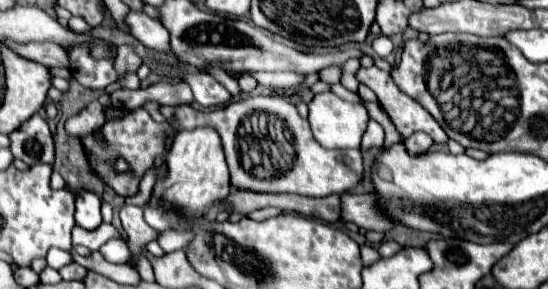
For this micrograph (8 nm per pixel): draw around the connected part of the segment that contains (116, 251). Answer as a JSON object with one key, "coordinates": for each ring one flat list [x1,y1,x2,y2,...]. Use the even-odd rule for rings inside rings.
{"coordinates":[[113,239,113,245,103,245,99,249,99,253,109,261,109,263,129,263,131,261,131,251,125,245,125,241]]}

